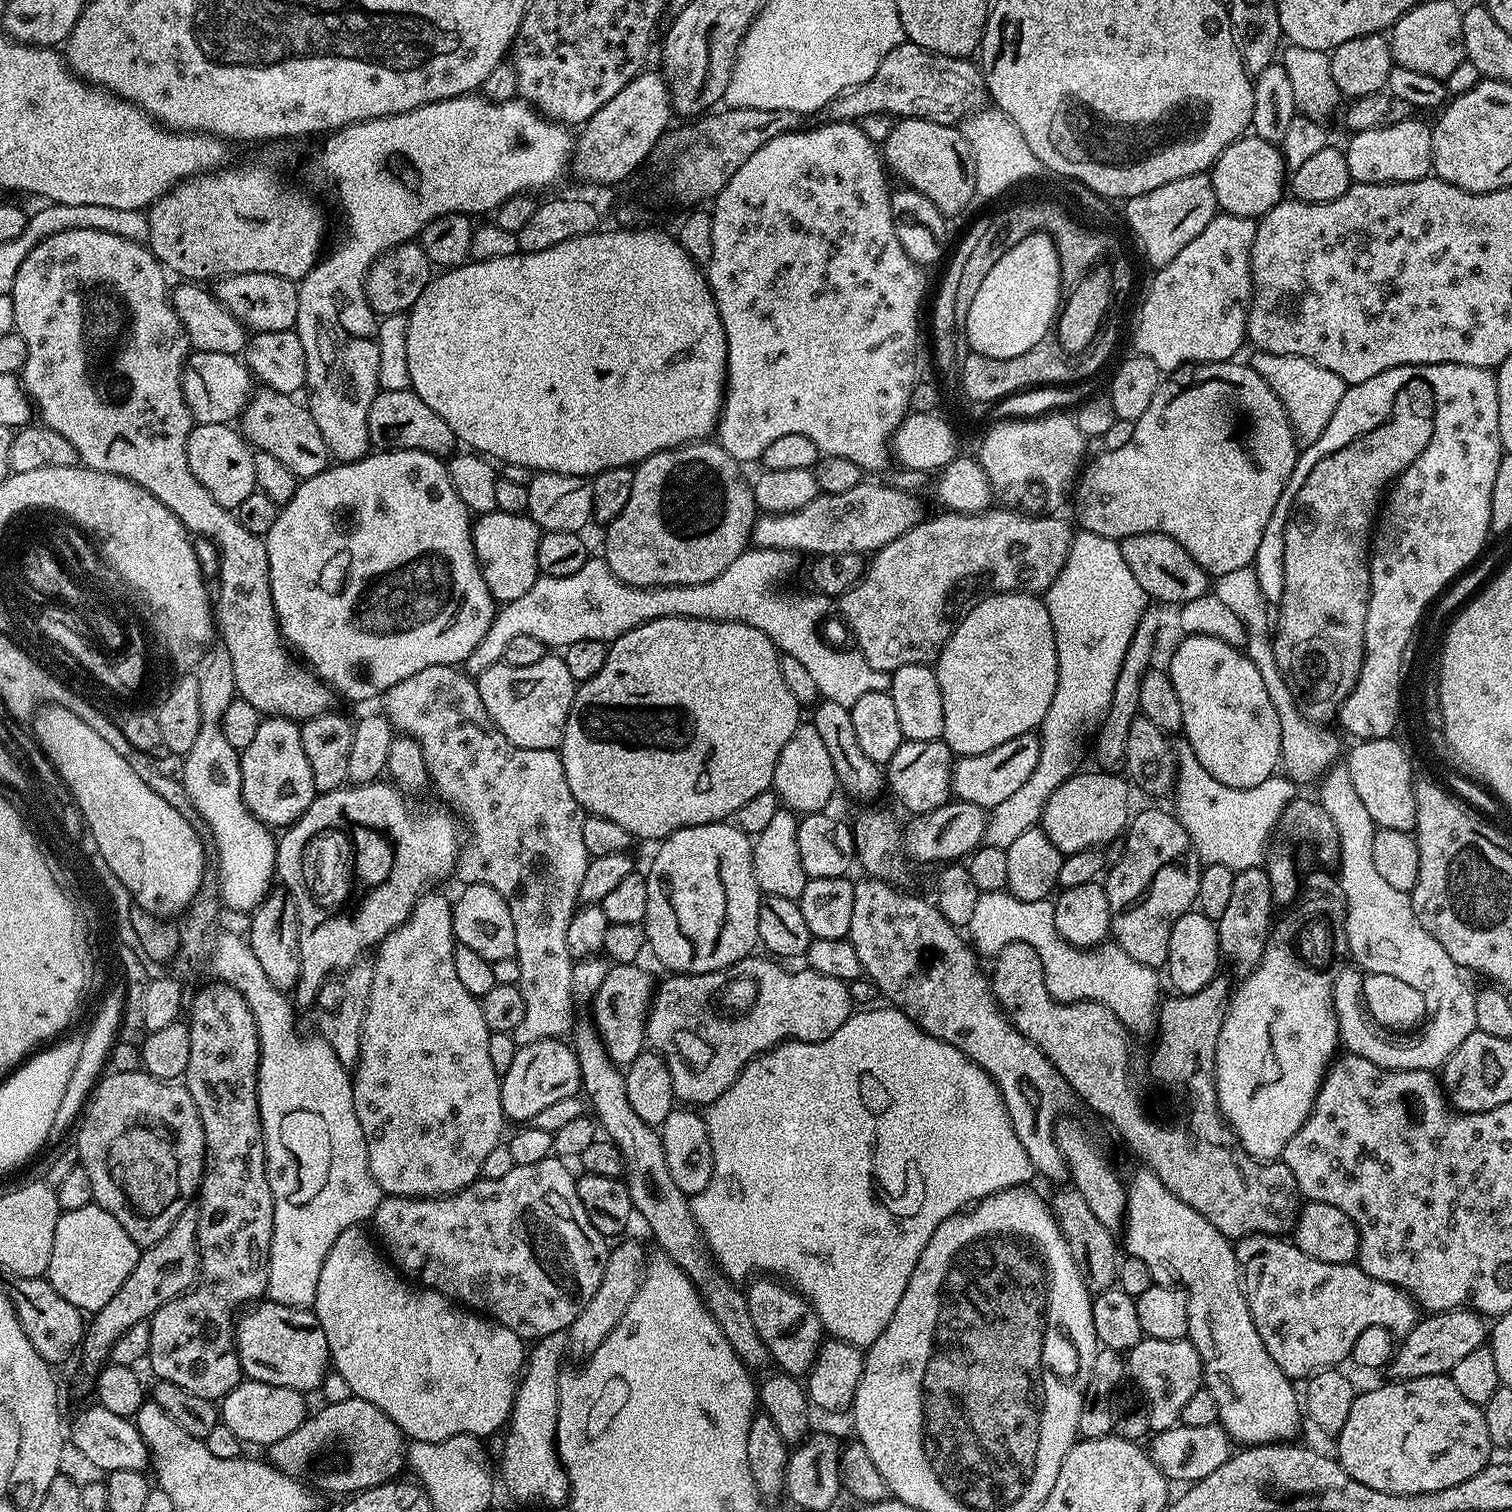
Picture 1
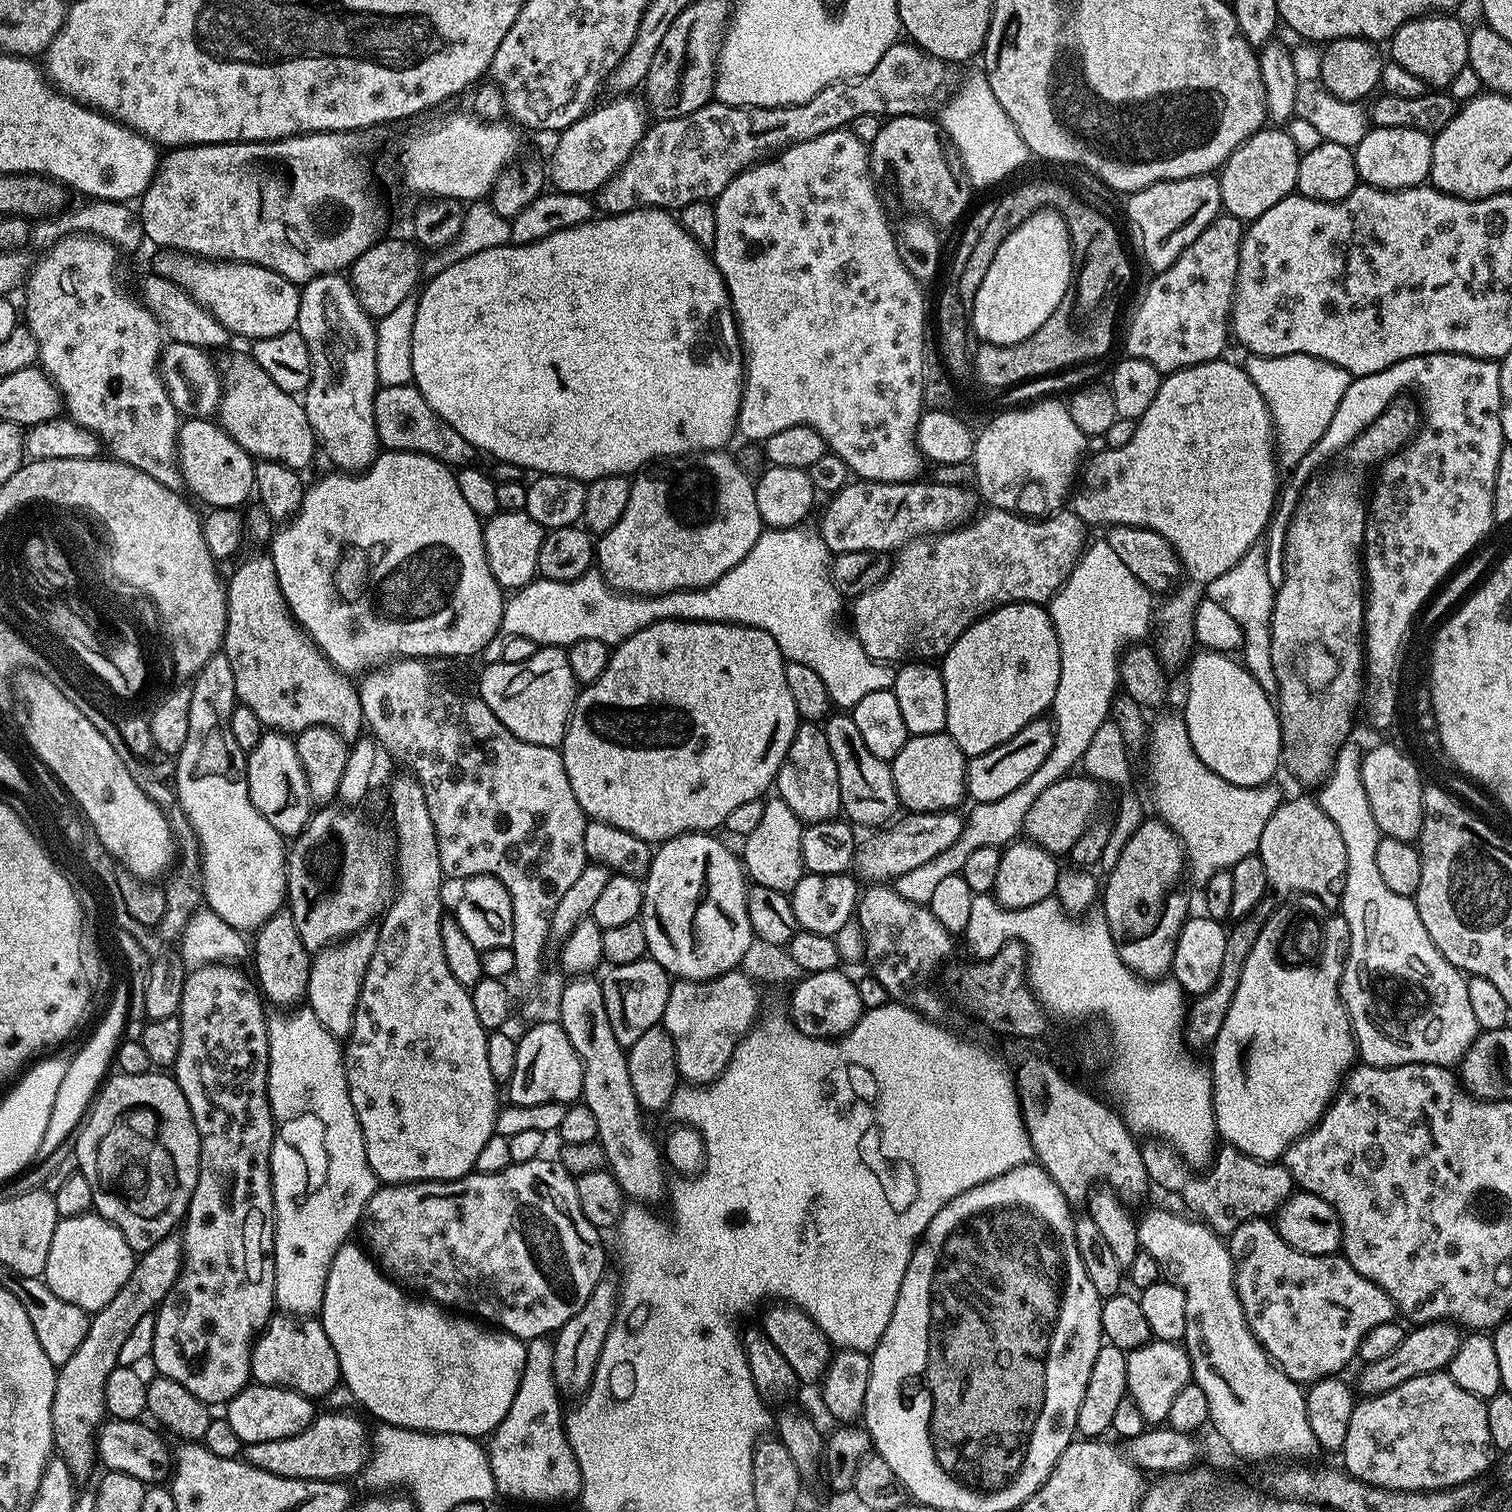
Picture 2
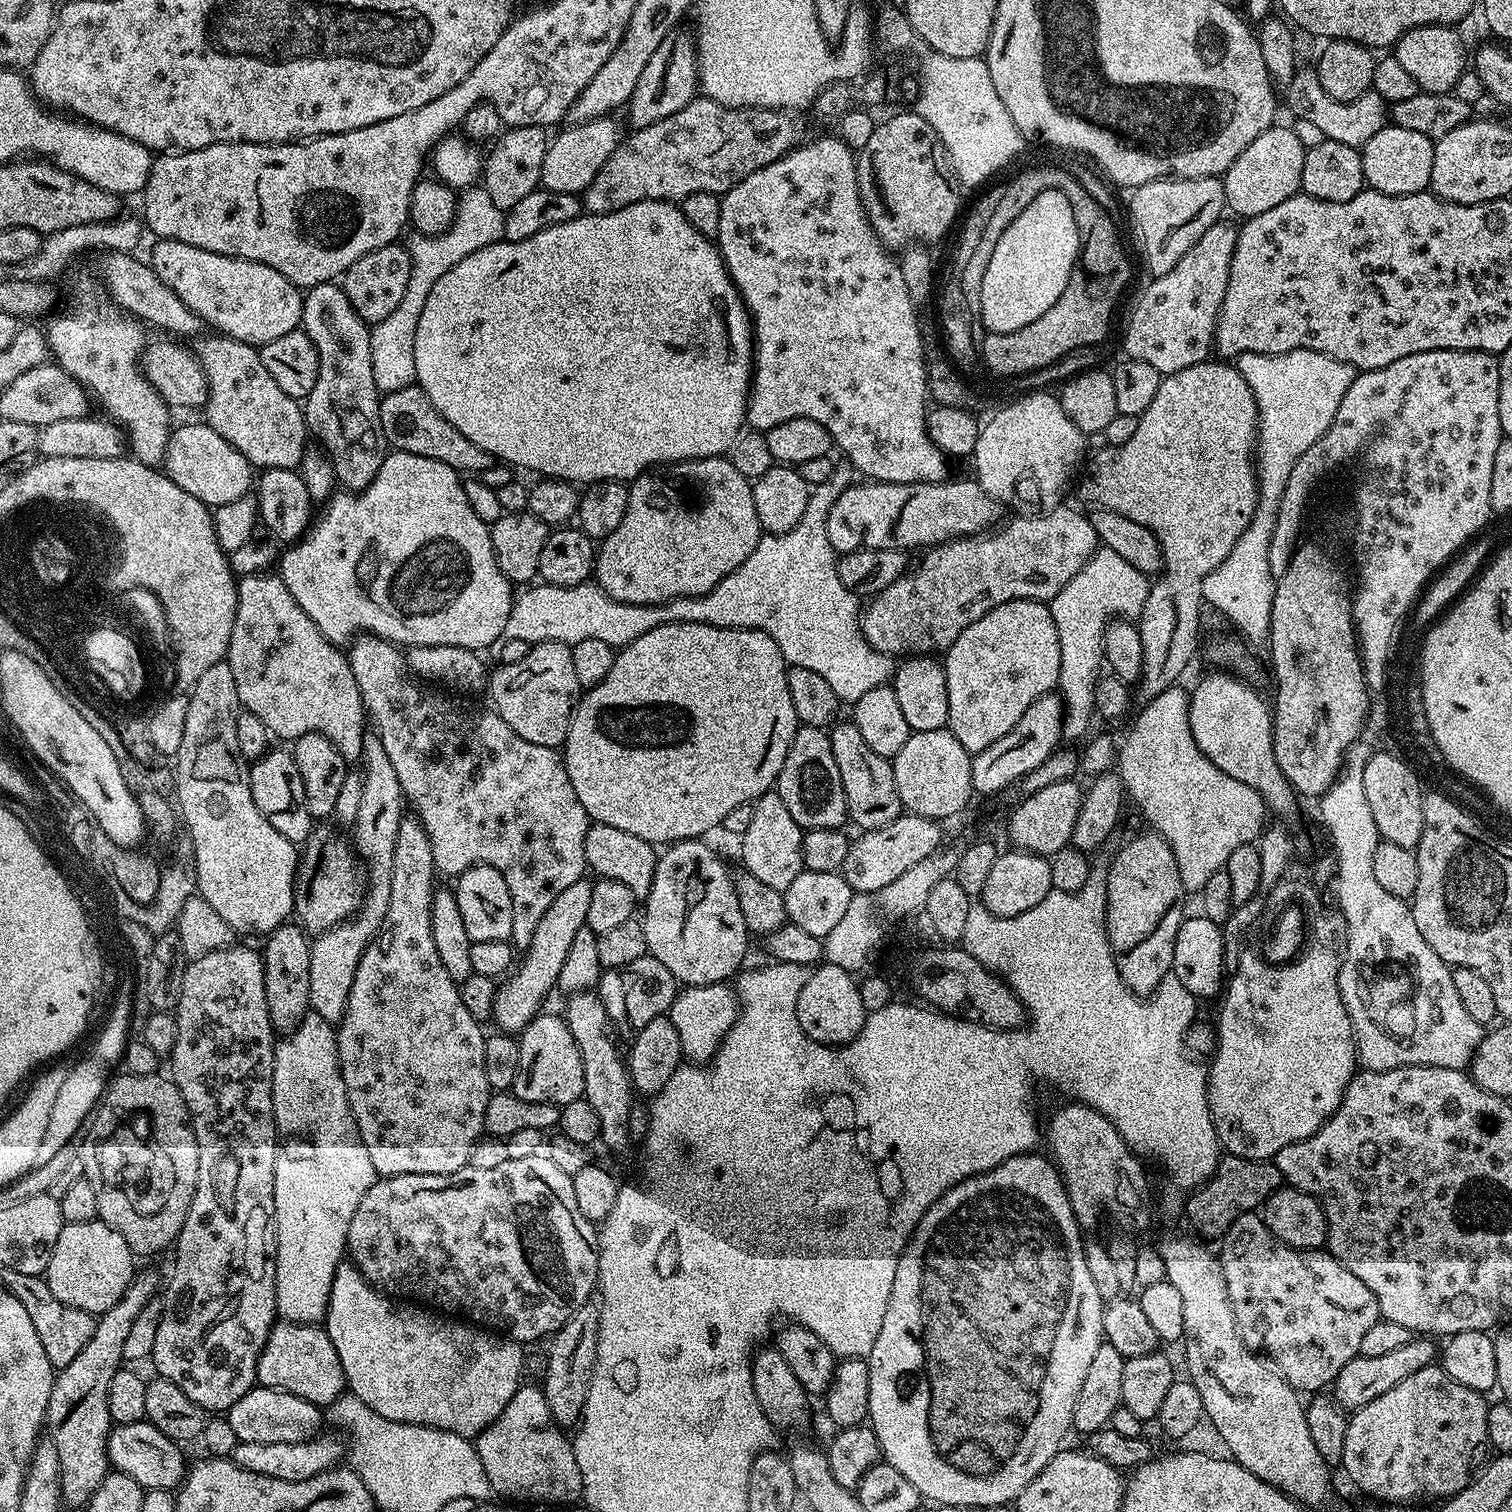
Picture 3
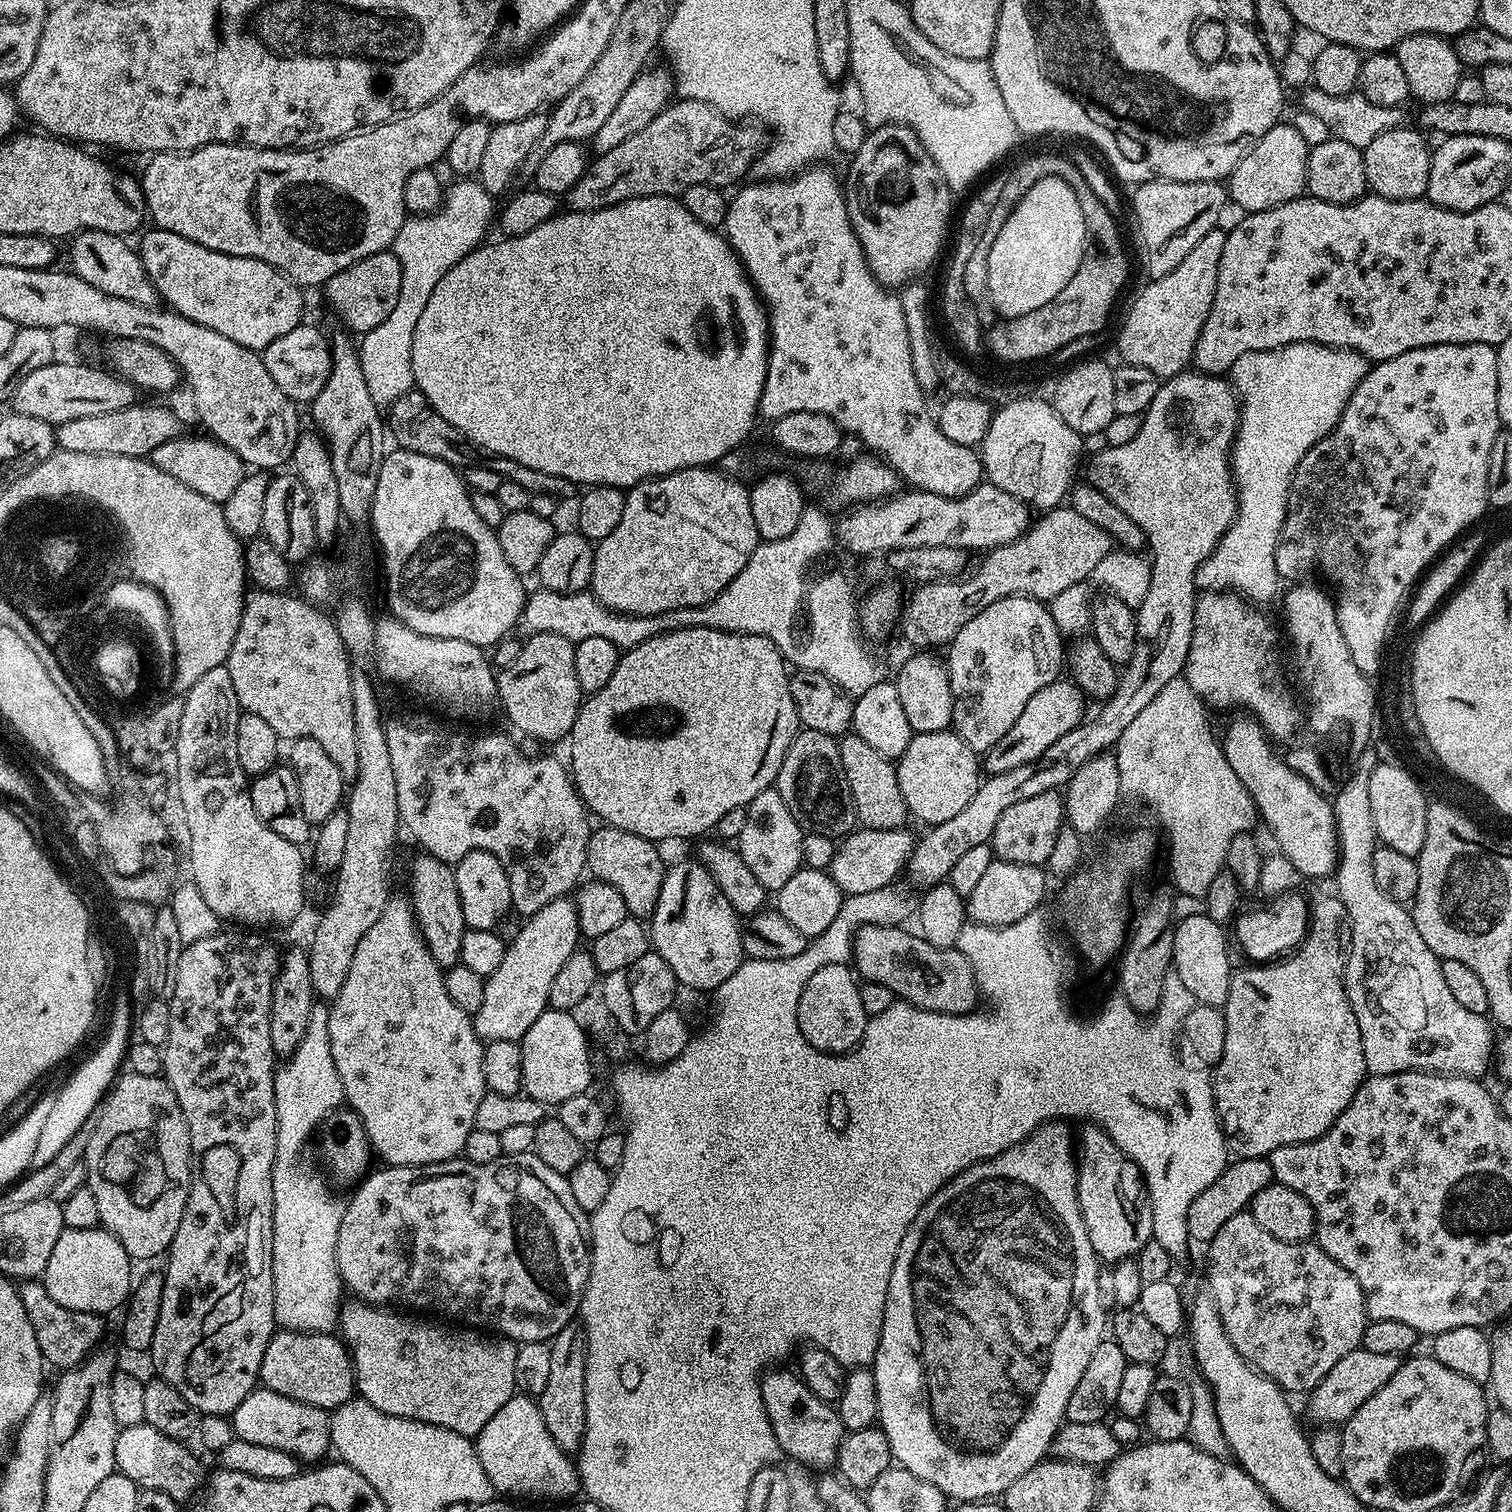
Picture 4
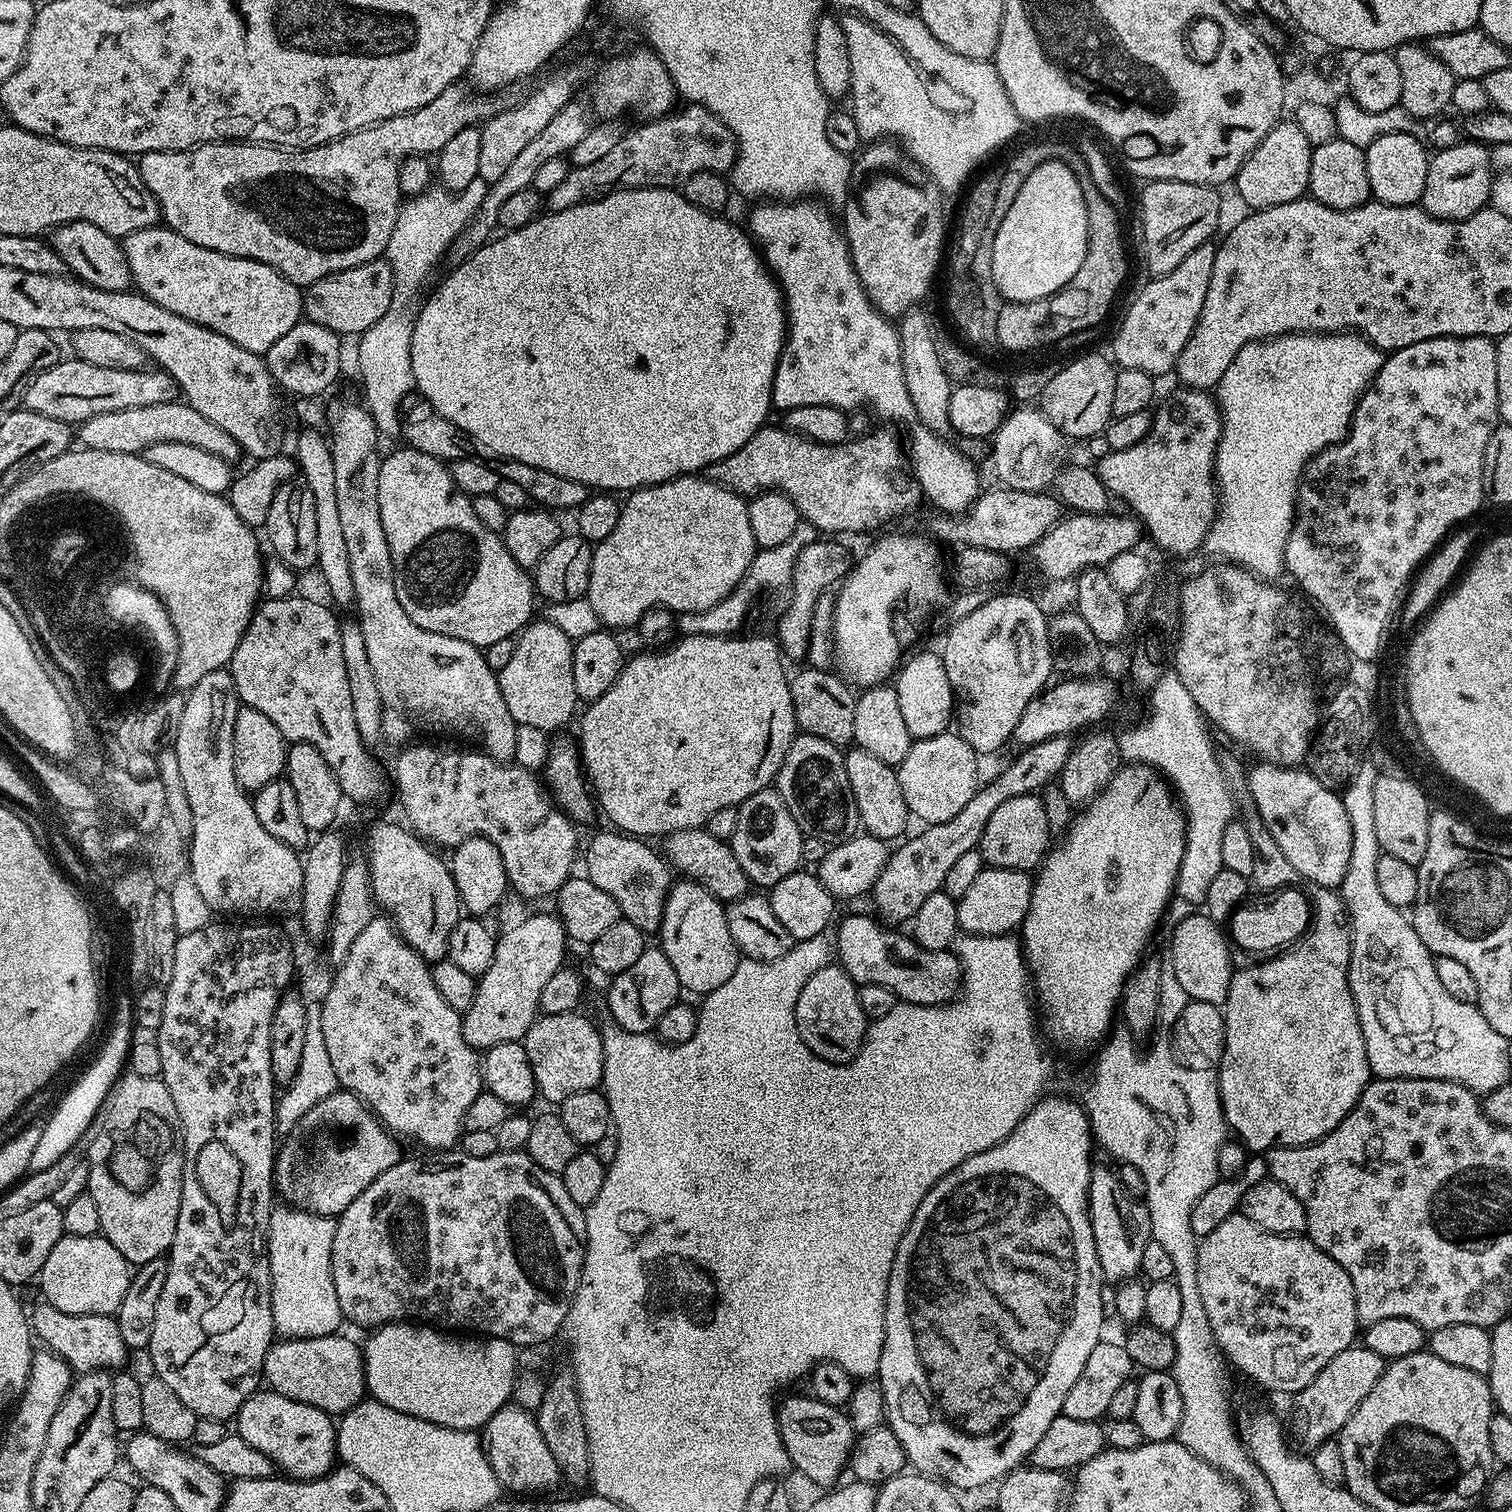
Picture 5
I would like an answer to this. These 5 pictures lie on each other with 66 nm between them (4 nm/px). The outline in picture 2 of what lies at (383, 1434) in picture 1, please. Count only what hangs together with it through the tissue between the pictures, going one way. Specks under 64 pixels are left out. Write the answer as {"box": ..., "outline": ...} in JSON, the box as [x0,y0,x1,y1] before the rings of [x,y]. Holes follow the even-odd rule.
{"box":[242,1412,370,1481],"outline":[[[324,1412],[315,1417],[306,1430],[290,1438],[270,1438],[270,1442],[243,1445],[242,1456],[258,1470],[299,1480],[347,1481],[347,1476],[361,1475],[370,1456],[368,1432],[352,1412]]]}

